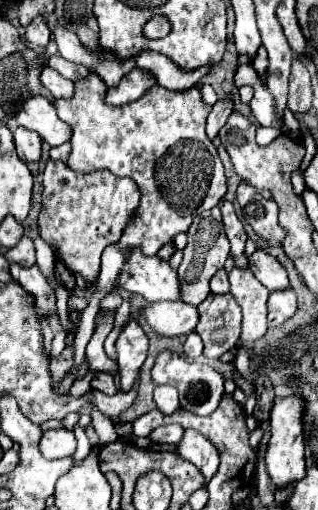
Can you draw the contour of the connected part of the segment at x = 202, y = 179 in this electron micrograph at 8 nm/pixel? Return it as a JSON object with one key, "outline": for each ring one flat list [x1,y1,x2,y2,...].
{"outline":[[89,74,75,82,73,98,55,100,57,116,73,128,73,148,65,164,79,174,111,170,119,178,131,178,141,192,139,208,125,226,121,240,103,252,97,294,93,294,87,310,83,310,79,332,75,336,75,364,83,362,85,346,95,330,99,300,115,288,127,252,139,246,147,256,157,254,163,244,173,240,173,236,187,232,197,216,217,206,227,192,221,158,205,134,205,120,211,106,201,100,197,86,185,92,153,86,139,100,117,108,105,104,105,92,105,82,99,76]]}

